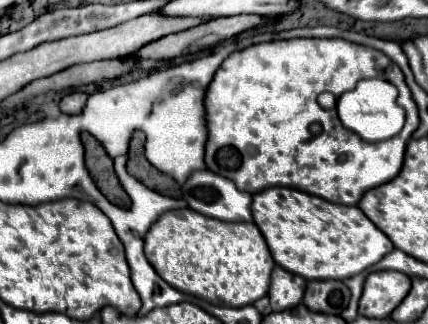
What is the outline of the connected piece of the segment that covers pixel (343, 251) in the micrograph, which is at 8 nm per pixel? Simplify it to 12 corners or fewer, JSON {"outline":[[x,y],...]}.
{"outline":[[263,189],[251,211],[275,263],[353,277],[393,249],[359,207]]}

